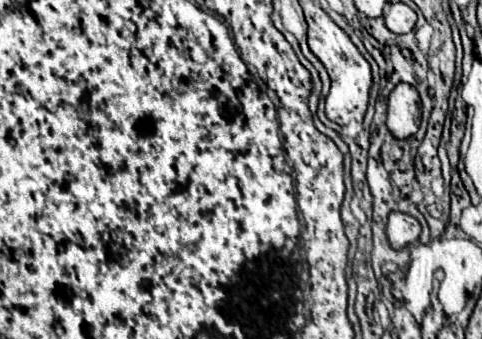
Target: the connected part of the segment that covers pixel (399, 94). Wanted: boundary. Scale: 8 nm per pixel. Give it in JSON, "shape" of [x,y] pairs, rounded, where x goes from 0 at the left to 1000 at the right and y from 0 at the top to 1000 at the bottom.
{"shape":[[[828,248],[803,289],[803,378],[824,413],[844,413],[869,383],[873,295],[857,254]]]}

